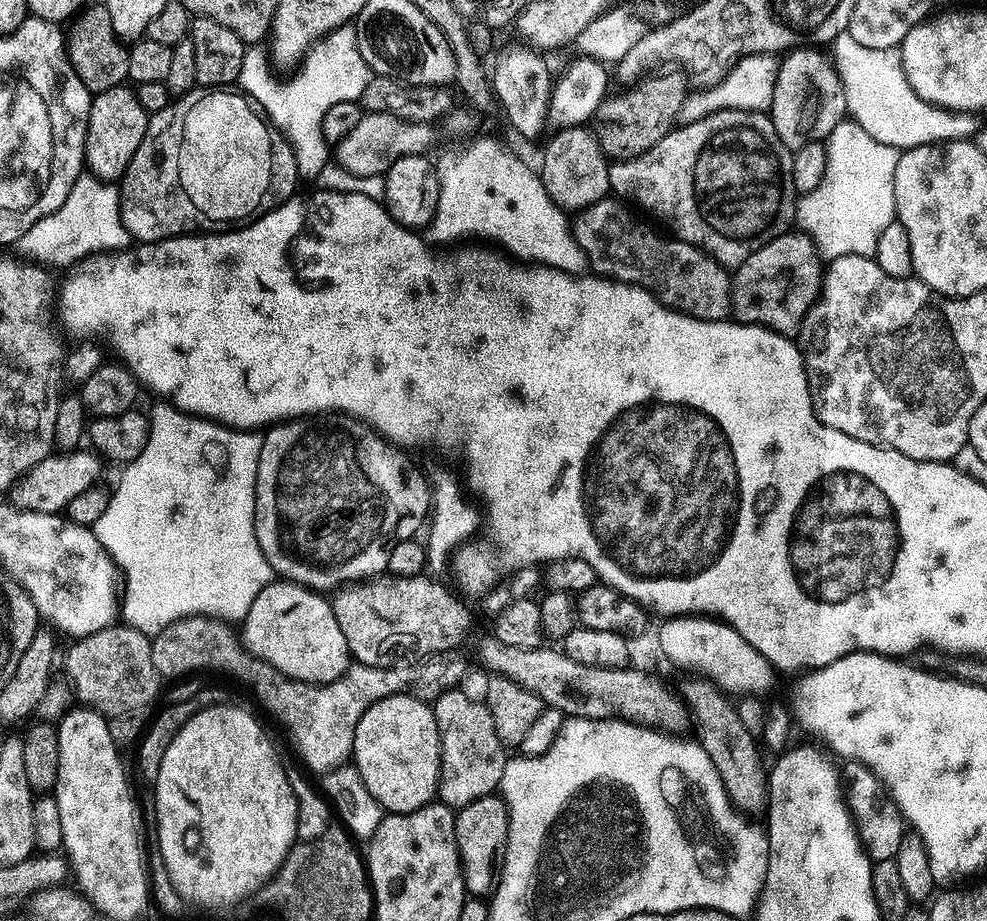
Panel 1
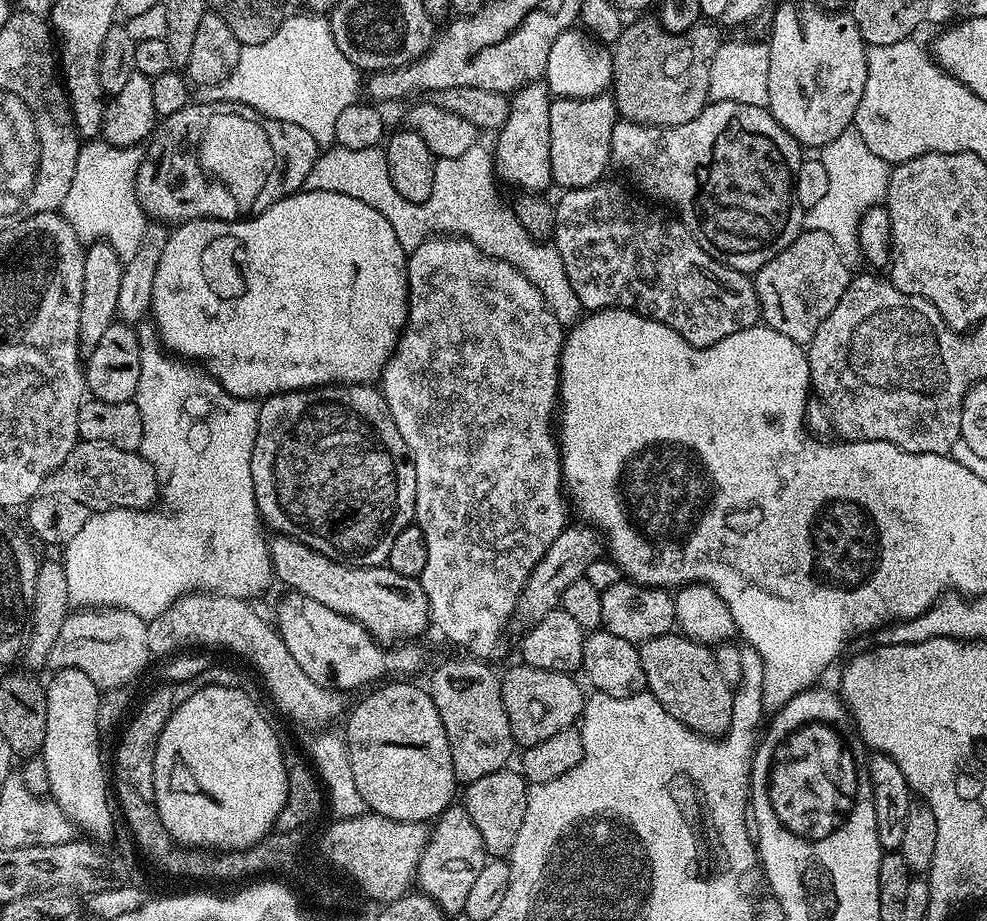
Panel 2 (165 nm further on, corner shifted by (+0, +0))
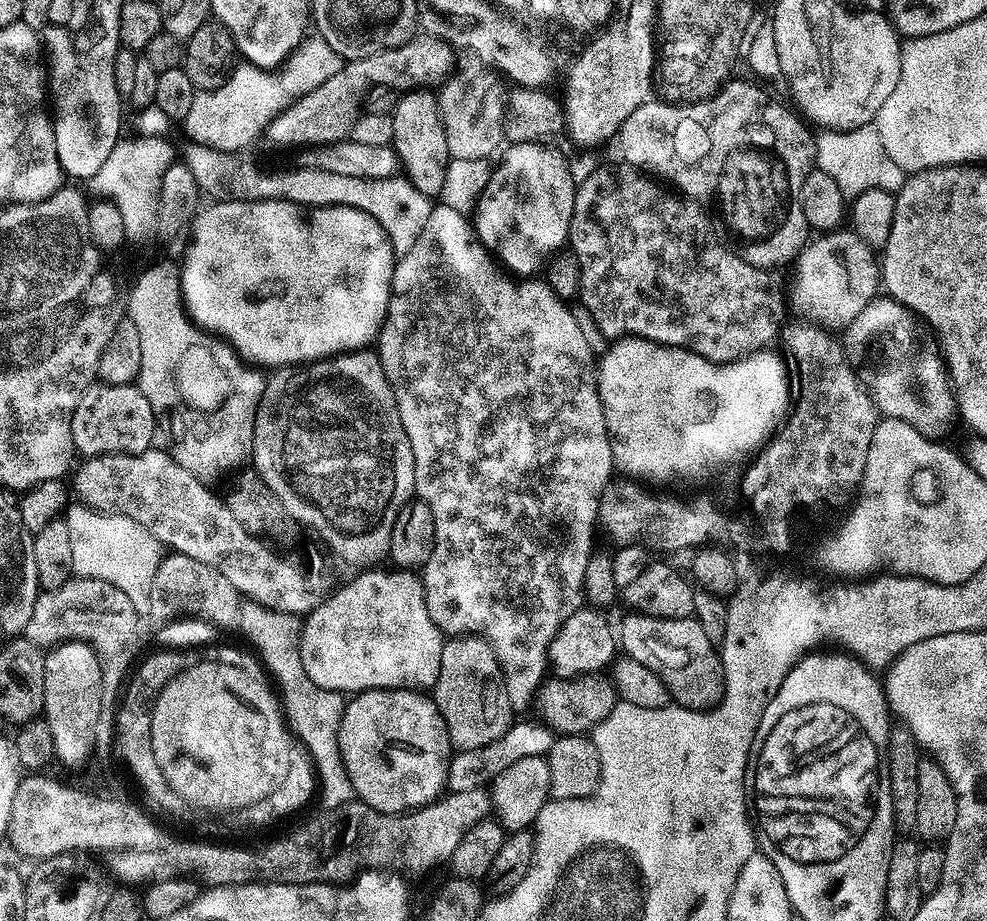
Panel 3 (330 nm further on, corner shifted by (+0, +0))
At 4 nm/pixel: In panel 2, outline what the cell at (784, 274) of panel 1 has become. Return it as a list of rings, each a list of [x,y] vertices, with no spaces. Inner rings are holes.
[[[815,226],[801,231],[799,236],[766,266],[754,273],[756,297],[760,303],[760,320],[778,334],[786,334],[795,344],[807,346],[818,326],[830,318],[830,310],[838,306],[846,294],[853,273],[844,255],[834,246],[834,238]]]

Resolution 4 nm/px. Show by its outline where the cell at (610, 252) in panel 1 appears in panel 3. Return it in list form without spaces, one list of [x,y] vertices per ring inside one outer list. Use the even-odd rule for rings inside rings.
[[[623,162],[604,164],[597,172],[590,173],[584,181],[582,179],[579,181],[574,198],[574,210],[570,218],[567,247],[572,248],[573,254],[576,255],[574,265],[579,272],[578,300],[584,303],[581,304],[583,311],[588,312],[590,318],[594,318],[596,328],[605,341],[608,339],[616,342],[621,338],[635,338],[640,342],[659,344],[673,350],[687,350],[693,356],[700,357],[713,366],[733,365],[744,356],[749,356],[751,352],[767,349],[771,345],[768,343],[771,340],[773,343],[777,339],[782,327],[780,304],[776,301],[776,292],[772,289],[771,278],[768,277],[771,275],[765,269],[750,266],[750,262],[746,262],[738,253],[732,251],[719,235],[716,237],[710,229],[704,228],[708,220],[710,221],[710,216],[696,201],[680,194],[667,196],[663,190],[665,191],[653,177]]]

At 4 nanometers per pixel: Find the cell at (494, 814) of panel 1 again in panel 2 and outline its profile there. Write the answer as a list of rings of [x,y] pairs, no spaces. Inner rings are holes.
[[[506,767],[502,770],[494,770],[494,774],[486,774],[478,778],[478,782],[469,784],[463,789],[464,809],[466,814],[470,814],[478,834],[482,834],[484,850],[489,857],[504,858],[511,853],[514,842],[518,839],[518,830],[522,830],[529,787],[528,781],[519,771]]]

